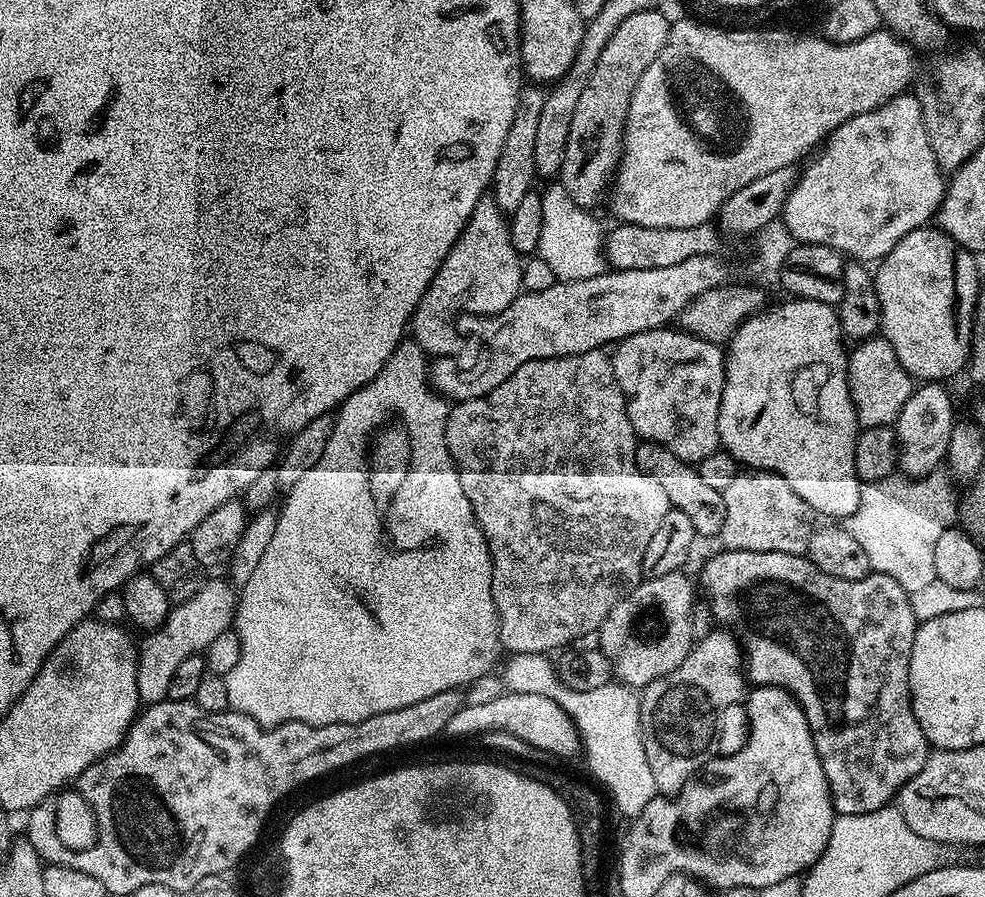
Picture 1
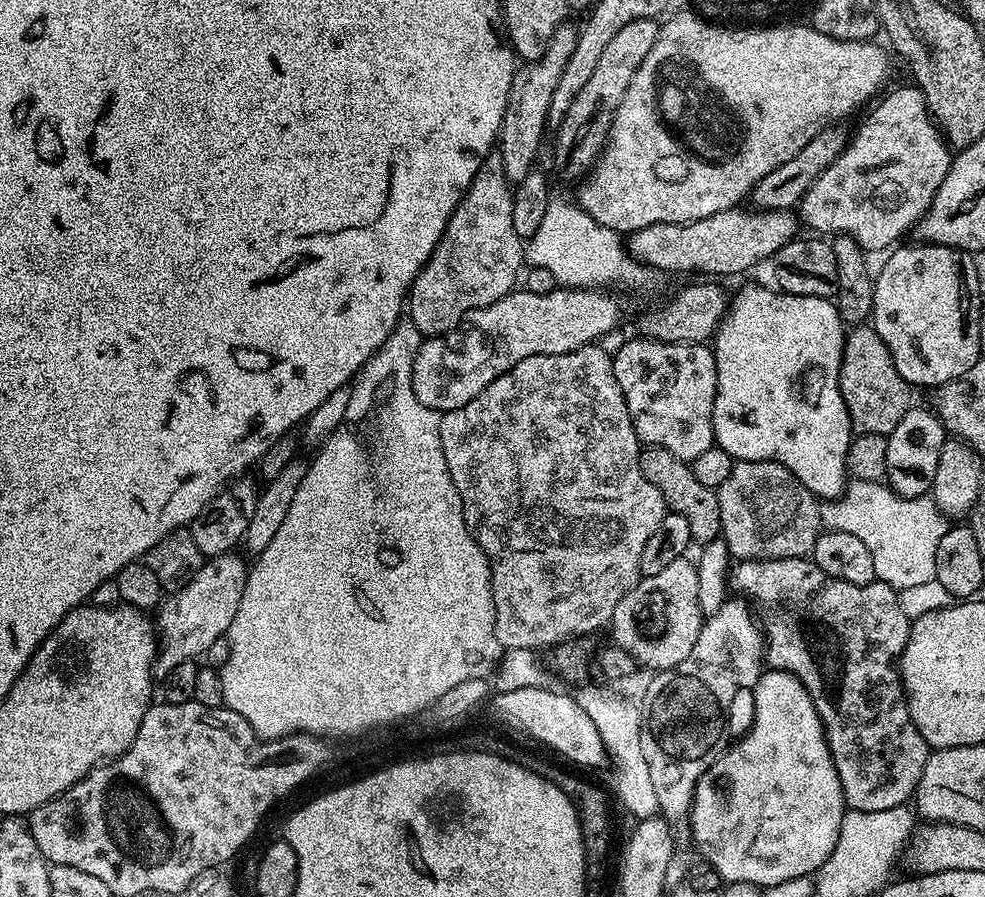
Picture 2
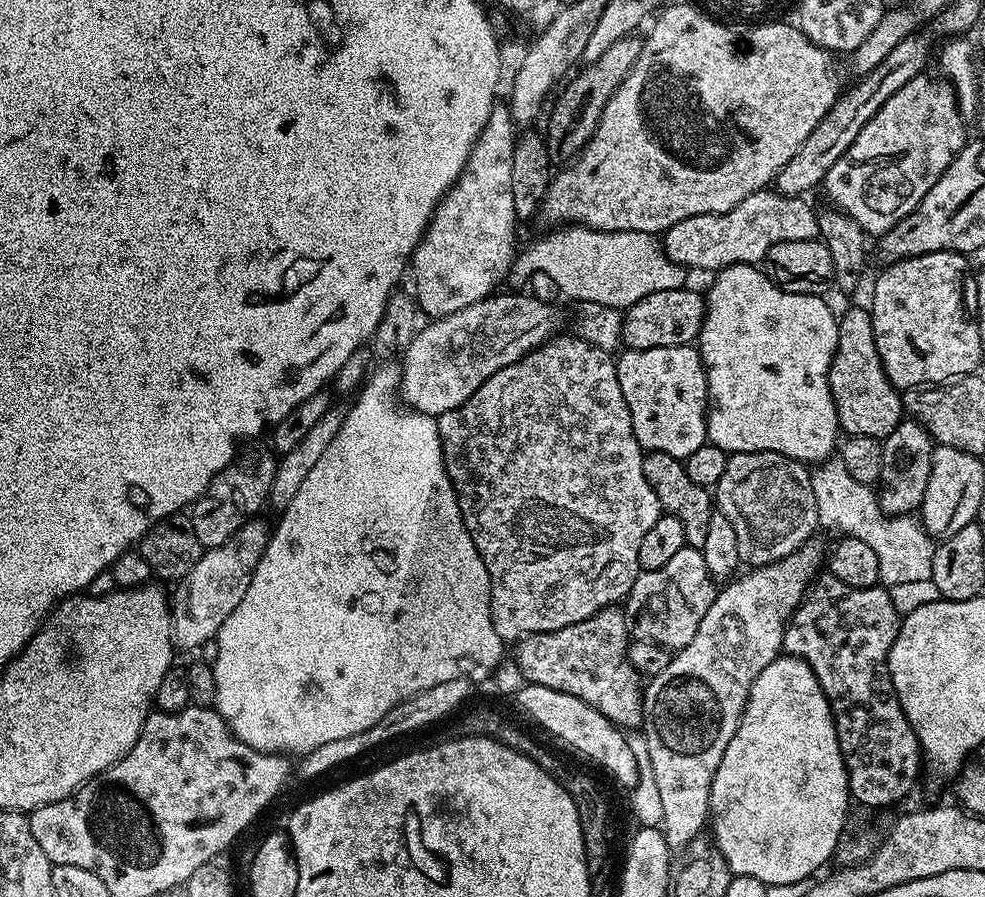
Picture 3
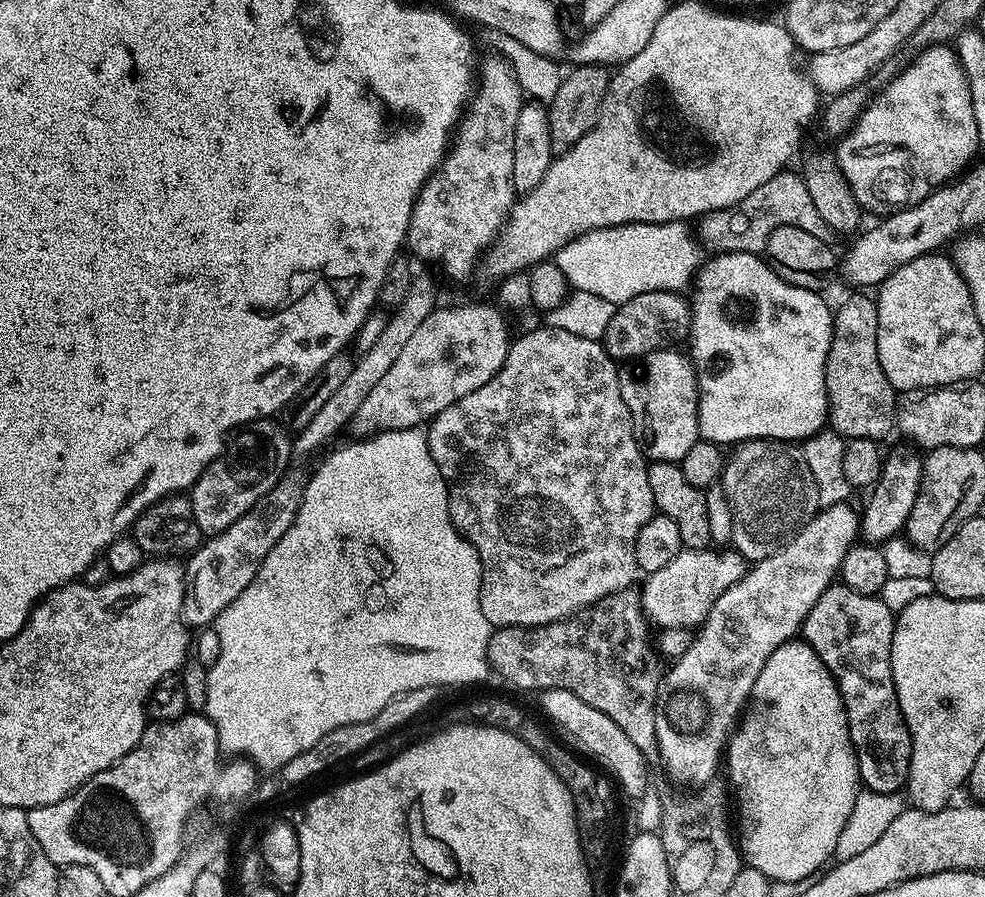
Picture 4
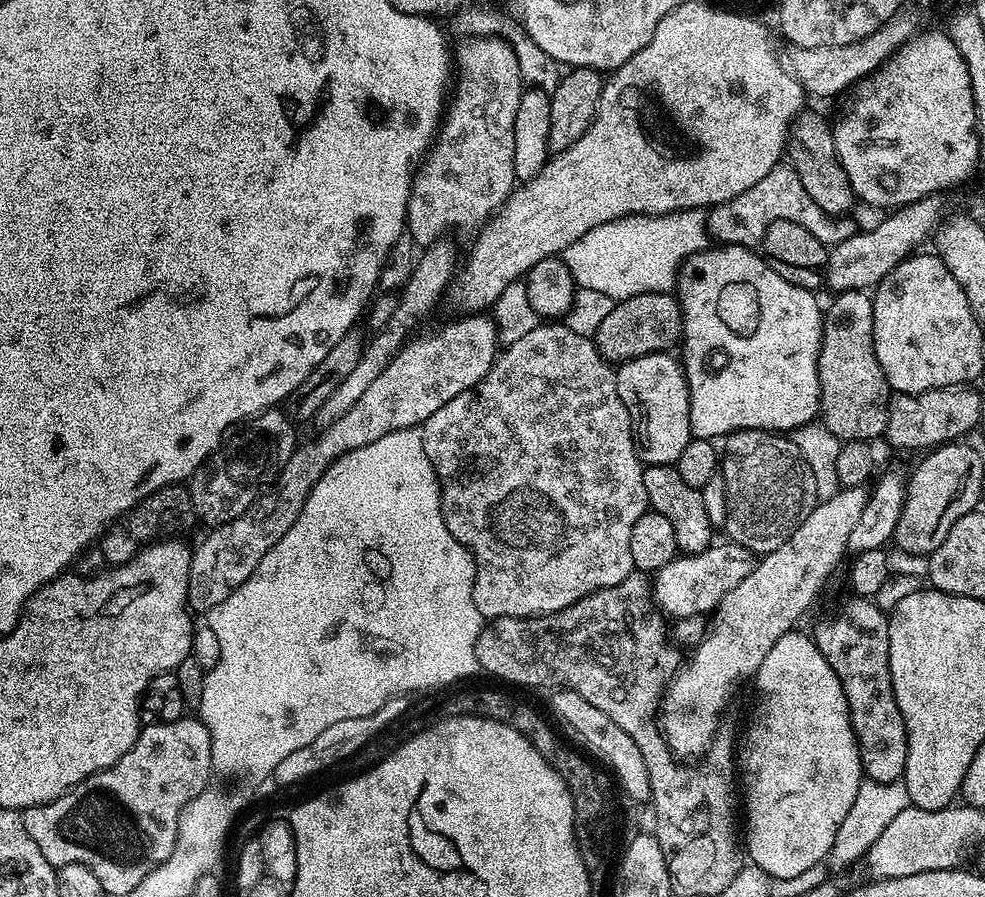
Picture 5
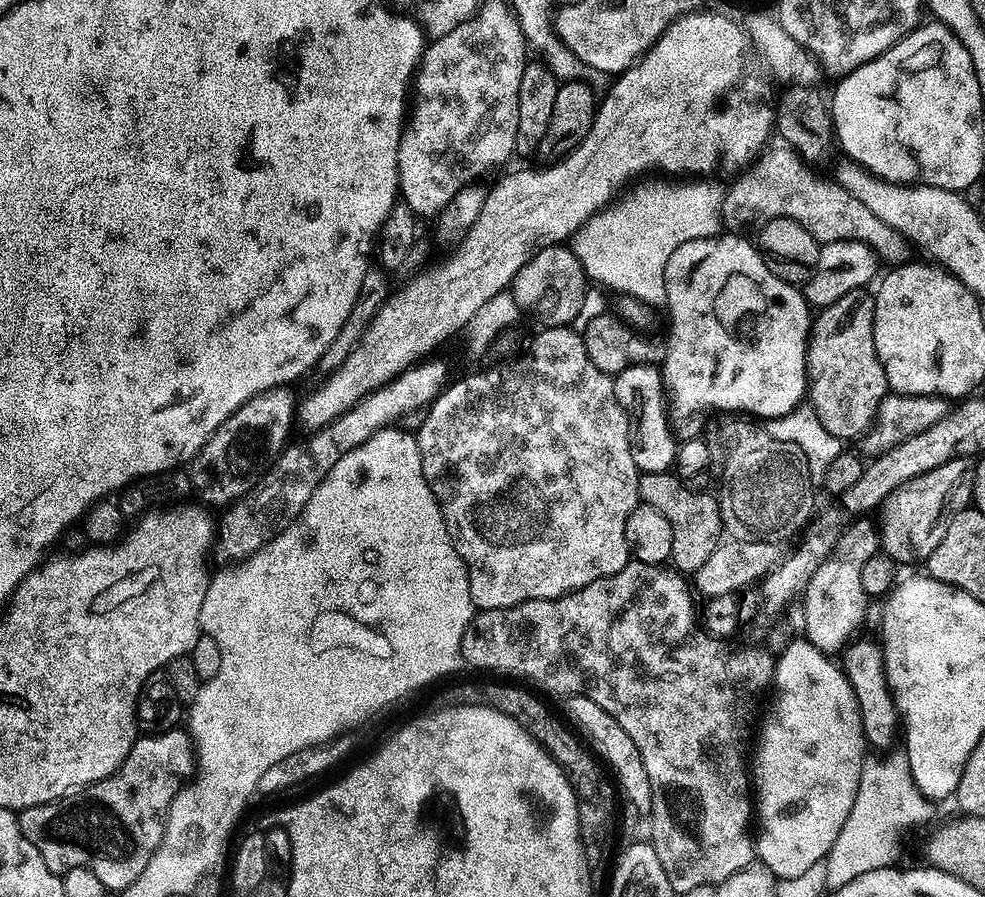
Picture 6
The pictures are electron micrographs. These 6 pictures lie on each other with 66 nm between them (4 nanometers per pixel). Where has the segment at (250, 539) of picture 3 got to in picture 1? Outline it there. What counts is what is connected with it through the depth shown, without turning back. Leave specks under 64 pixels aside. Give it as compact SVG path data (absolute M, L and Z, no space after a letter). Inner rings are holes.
M205 579L198 591L189 600L181 600L168 612L166 622L155 632L139 641L136 657L138 694L145 705L156 704L165 699L170 690L170 678L185 658L203 654L218 638L218 634L229 631L236 618L238 592L227 579Z

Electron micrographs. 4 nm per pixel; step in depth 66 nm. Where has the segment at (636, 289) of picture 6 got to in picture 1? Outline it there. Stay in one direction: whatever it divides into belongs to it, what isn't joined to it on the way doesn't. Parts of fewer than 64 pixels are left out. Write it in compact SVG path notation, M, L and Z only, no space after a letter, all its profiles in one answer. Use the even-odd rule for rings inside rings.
M558 182L549 184L552 185L542 192L542 238L538 256L545 260L560 282L600 275L606 268L605 229L600 229L599 222L592 217L595 215L589 209L579 208Z

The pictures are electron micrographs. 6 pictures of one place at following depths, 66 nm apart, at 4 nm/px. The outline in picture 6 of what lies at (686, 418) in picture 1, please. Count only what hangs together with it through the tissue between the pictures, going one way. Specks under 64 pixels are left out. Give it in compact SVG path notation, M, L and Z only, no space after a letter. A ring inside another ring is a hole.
M635 364L615 373L614 394L628 415L628 433L639 472L666 472L675 465L678 436L670 419L666 383L661 369L651 364Z

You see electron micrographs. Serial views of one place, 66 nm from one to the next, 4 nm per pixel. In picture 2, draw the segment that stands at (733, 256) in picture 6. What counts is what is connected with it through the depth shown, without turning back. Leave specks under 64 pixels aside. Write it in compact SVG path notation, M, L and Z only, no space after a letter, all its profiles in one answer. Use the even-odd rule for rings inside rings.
M748 284L737 296L731 297L724 320L716 329L712 353L716 359L718 386L714 398L714 414L712 415L712 438L715 447L726 450L733 461L738 460L773 460L786 470L790 470L806 490L810 490L821 501L835 500L844 493L846 483L846 454L852 444L854 429L850 422L850 414L846 410L846 402L842 402L840 389L840 363L844 353L844 337L846 325L840 319L840 312L831 299L822 296L795 296L789 292L781 292L775 287L763 288L760 284Z

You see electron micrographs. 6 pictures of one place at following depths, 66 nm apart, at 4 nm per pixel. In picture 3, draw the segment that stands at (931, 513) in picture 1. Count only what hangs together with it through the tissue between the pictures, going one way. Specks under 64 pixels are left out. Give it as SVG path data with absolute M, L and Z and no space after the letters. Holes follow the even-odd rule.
M829 458L813 467L814 506L818 506L818 525L838 528L838 532L862 538L866 546L878 554L880 584L891 586L902 582L932 579L932 563L936 544L915 515L889 516L880 508L879 495L871 484L859 484L850 478L846 466L838 458Z

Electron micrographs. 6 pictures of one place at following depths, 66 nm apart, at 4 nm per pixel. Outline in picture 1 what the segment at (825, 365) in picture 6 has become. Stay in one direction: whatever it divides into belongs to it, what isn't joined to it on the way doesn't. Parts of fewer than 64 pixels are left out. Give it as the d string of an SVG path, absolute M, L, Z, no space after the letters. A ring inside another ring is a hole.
M877 334L868 340L861 340L853 348L856 349L848 352L848 385L857 425L861 429L895 425L902 414L902 406L906 406L914 391L914 378L898 362L894 346L890 346L883 335Z

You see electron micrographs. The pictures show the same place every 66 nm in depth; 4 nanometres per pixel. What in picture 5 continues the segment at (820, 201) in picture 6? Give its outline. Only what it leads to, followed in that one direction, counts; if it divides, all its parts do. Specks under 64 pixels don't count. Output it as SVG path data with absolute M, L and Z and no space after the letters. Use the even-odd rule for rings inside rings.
M781 162L777 164L766 178L754 182L750 190L742 190L734 198L730 198L724 204L717 204L707 209L708 234L717 245L741 244L743 248L755 249L762 242L770 222L775 220L785 220L786 222L798 222L818 238L826 246L835 246L841 244L846 238L853 236L858 231L858 224L848 220L852 218L837 218L826 214L826 210L819 208L802 190L802 182L798 178L795 167Z

